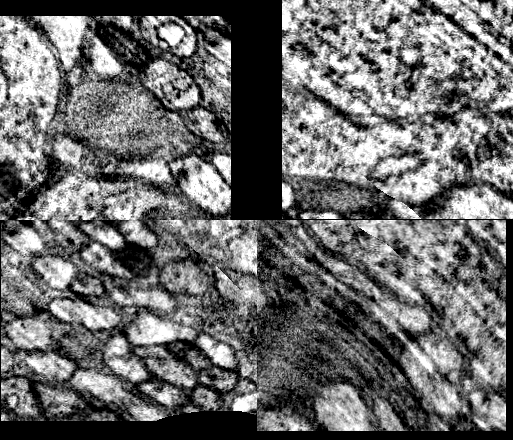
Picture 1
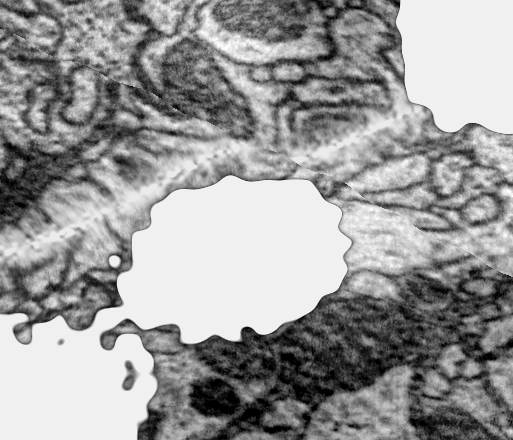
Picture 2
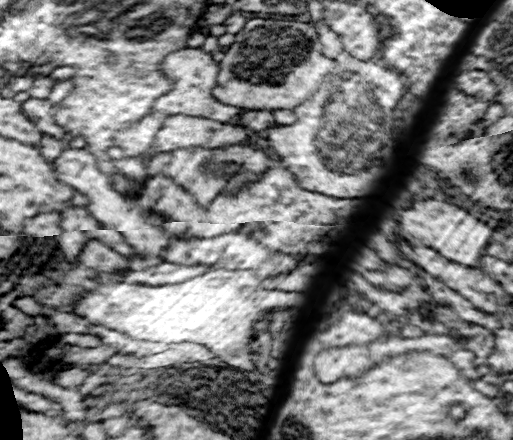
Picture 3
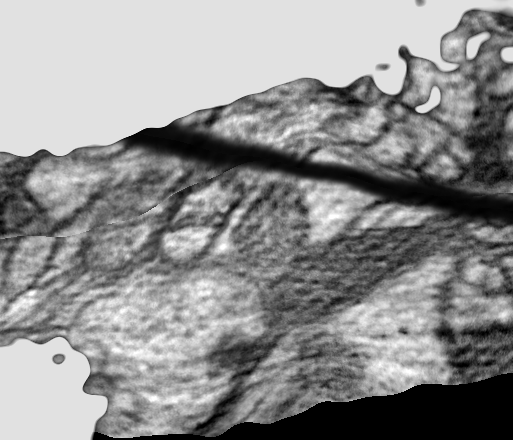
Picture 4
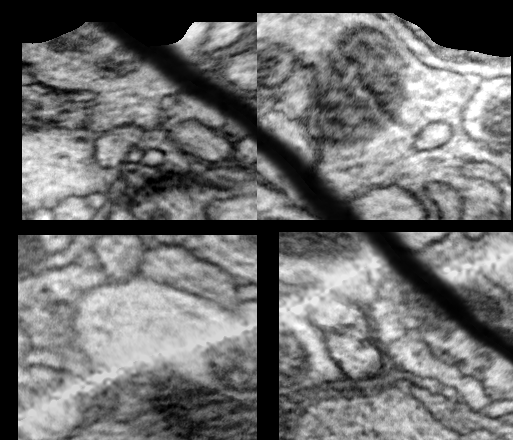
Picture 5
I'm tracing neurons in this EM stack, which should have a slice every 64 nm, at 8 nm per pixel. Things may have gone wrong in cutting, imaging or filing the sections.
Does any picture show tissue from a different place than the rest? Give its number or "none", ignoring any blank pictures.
1

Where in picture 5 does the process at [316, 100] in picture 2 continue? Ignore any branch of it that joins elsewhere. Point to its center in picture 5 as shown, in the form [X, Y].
[189, 136]

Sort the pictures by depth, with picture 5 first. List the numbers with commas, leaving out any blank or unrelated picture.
5, 4, 3, 2

